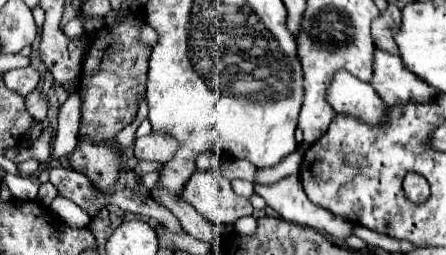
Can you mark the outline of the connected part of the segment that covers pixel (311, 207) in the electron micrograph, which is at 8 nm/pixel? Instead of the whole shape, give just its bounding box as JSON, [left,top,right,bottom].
[255,175,355,239]

